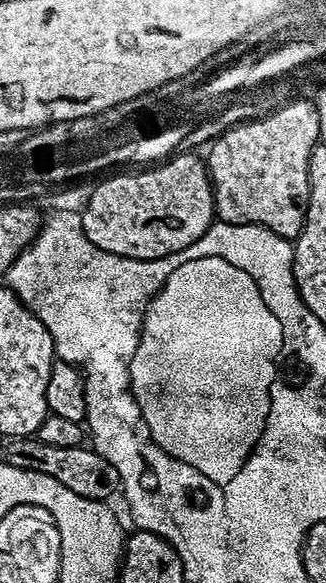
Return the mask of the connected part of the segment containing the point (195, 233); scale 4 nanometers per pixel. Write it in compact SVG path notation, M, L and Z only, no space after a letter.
M194 155L172 158L167 158L161 165L151 166L151 171L142 171L139 175L114 175L111 179L104 180L91 193L86 208L81 208L80 214L82 228L92 245L129 259L159 259L180 253L180 249L188 249L188 245L204 237L204 233L216 219L214 184L210 182L207 164L203 160L201 163Z

